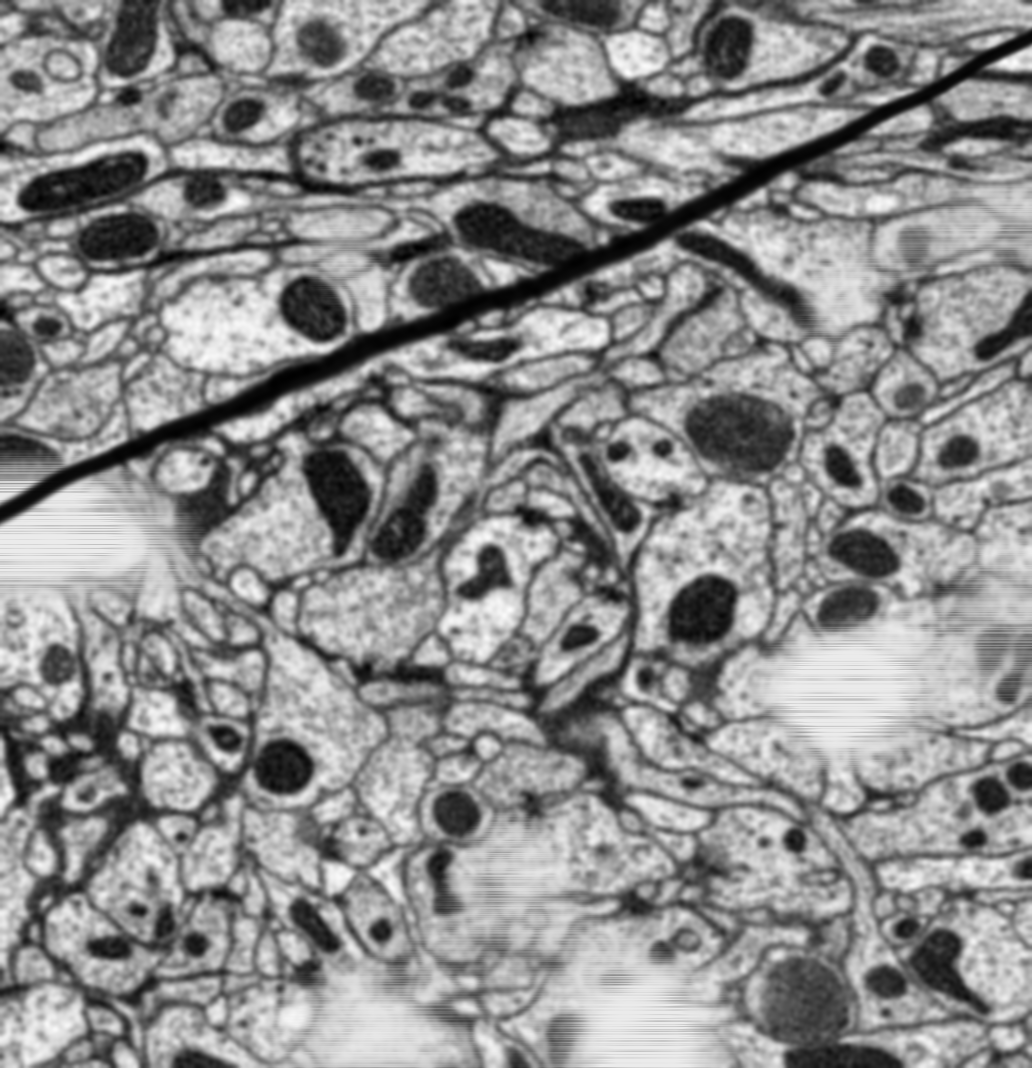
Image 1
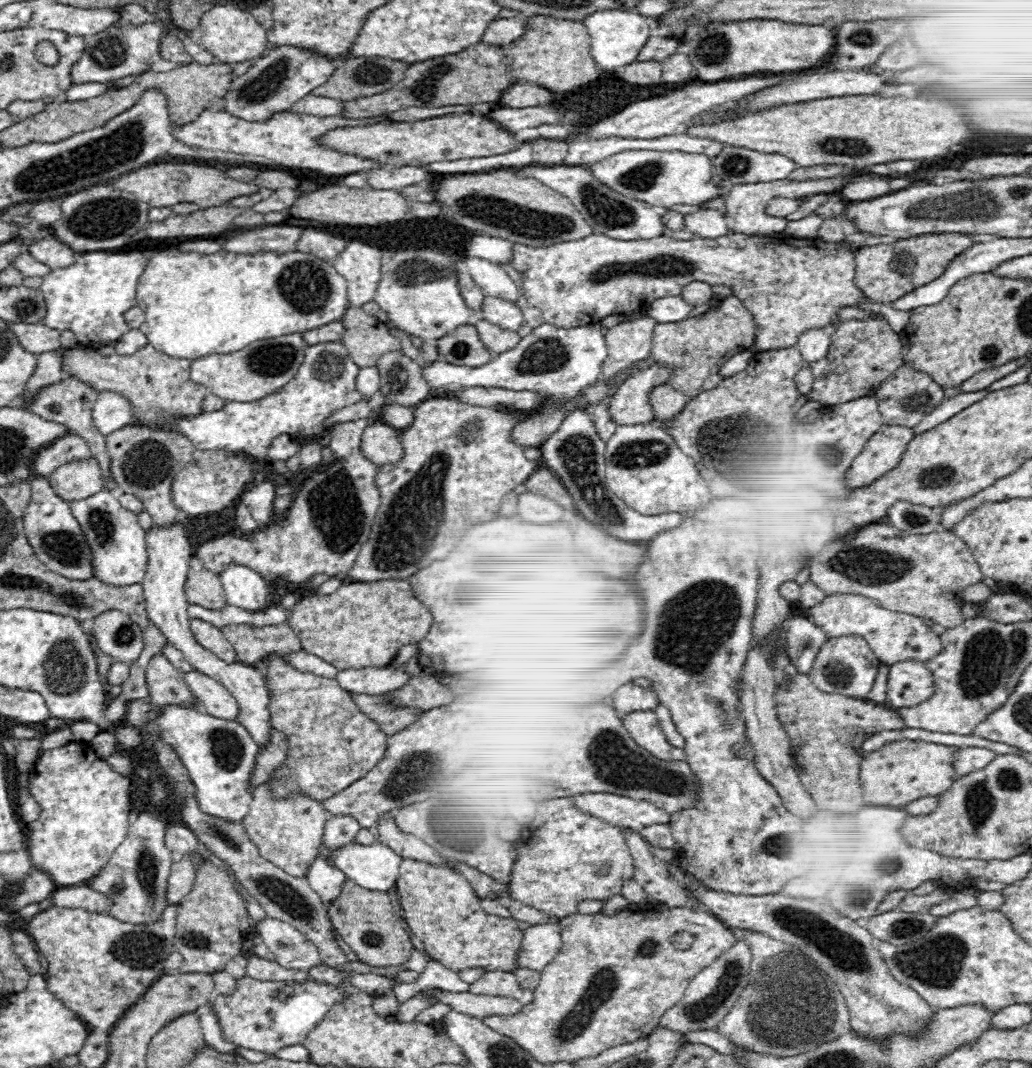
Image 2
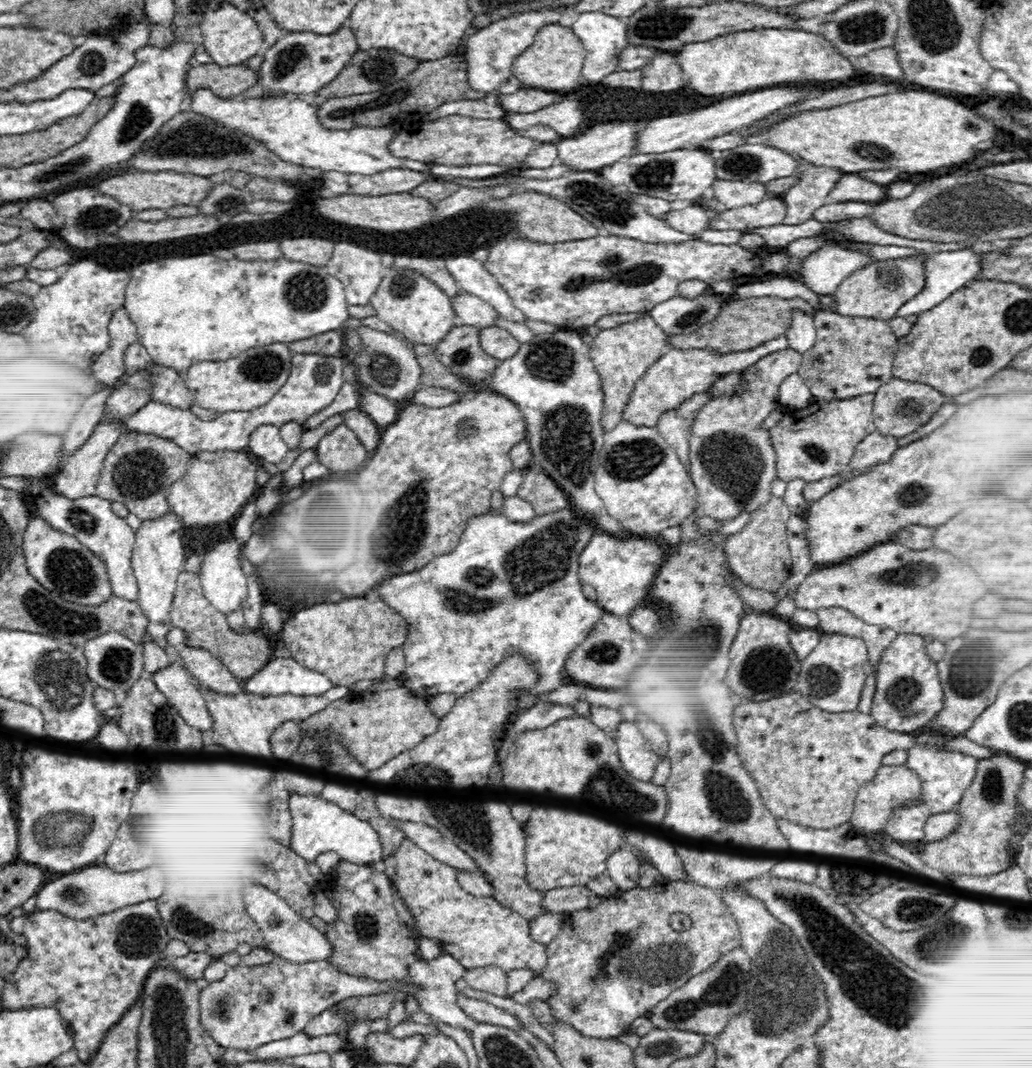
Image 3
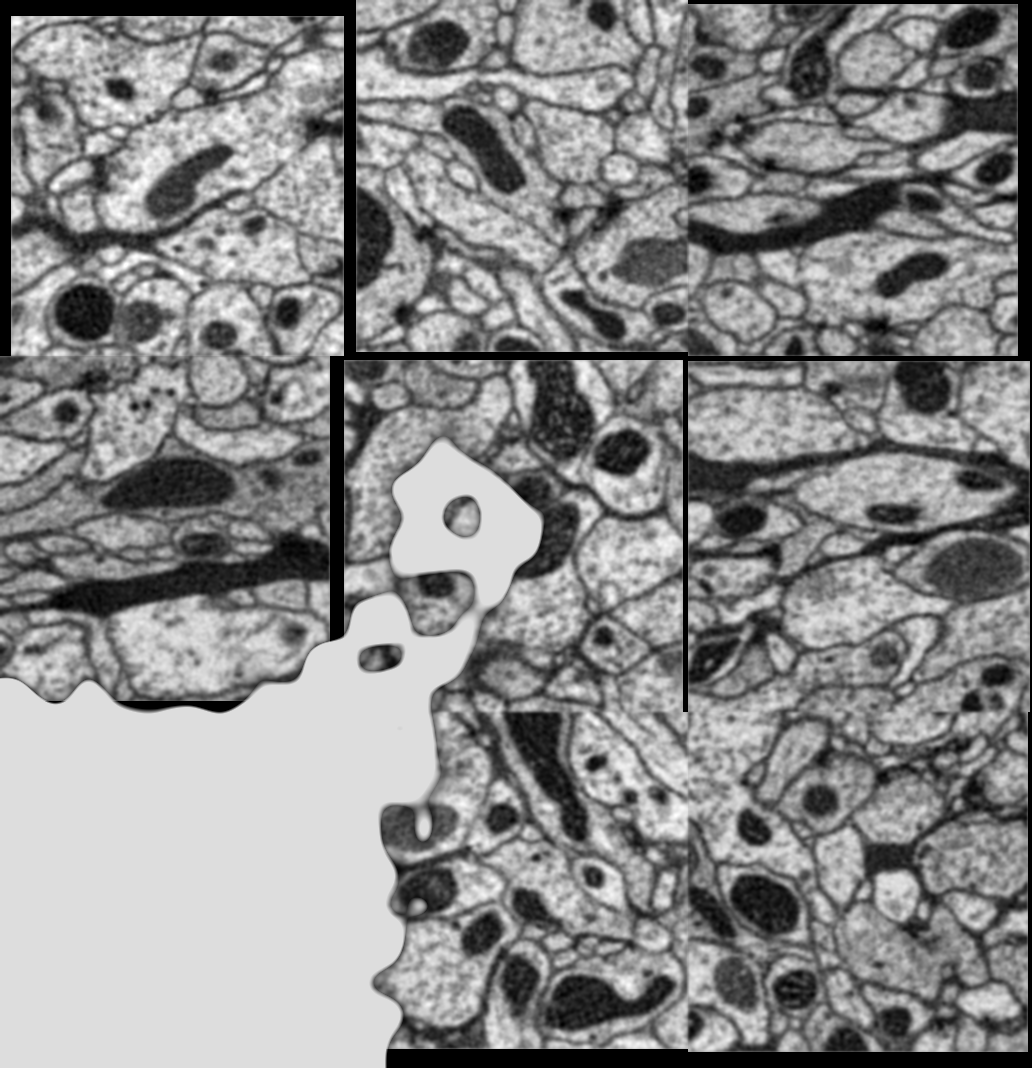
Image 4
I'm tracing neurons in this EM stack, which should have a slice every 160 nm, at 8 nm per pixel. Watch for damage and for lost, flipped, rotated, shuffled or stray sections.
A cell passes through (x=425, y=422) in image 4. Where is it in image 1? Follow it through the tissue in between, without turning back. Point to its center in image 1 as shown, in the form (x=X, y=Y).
(x=425, y=490)

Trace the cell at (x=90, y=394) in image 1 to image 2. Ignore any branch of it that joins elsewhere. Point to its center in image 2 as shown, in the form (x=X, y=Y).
(x=71, y=402)

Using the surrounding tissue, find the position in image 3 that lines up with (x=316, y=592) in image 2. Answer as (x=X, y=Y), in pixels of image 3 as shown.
(x=314, y=604)

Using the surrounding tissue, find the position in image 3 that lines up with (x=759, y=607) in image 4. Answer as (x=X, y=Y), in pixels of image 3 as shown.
(x=761, y=250)

